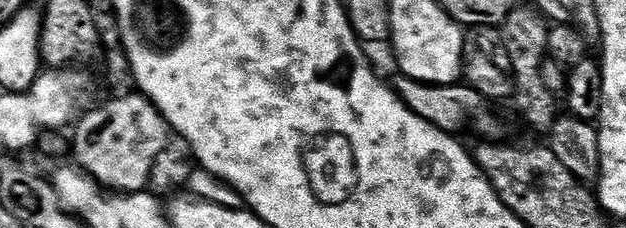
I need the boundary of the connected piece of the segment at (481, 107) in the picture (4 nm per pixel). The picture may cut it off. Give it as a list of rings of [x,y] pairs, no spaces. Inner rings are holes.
[[[402,73],[396,74],[396,79],[393,79],[393,86],[395,92],[399,94],[399,99],[404,105],[410,109],[413,113],[417,113],[425,121],[429,121],[429,125],[433,125],[437,129],[448,133],[460,133],[466,127],[476,127],[477,130],[483,134],[484,138],[492,139],[495,141],[502,140],[503,135],[503,123],[490,111],[488,100],[484,99],[481,93],[477,93],[473,88],[466,85],[460,85],[459,83],[450,83],[449,85],[433,85],[432,83],[422,83],[416,79],[410,79],[407,75]]]

